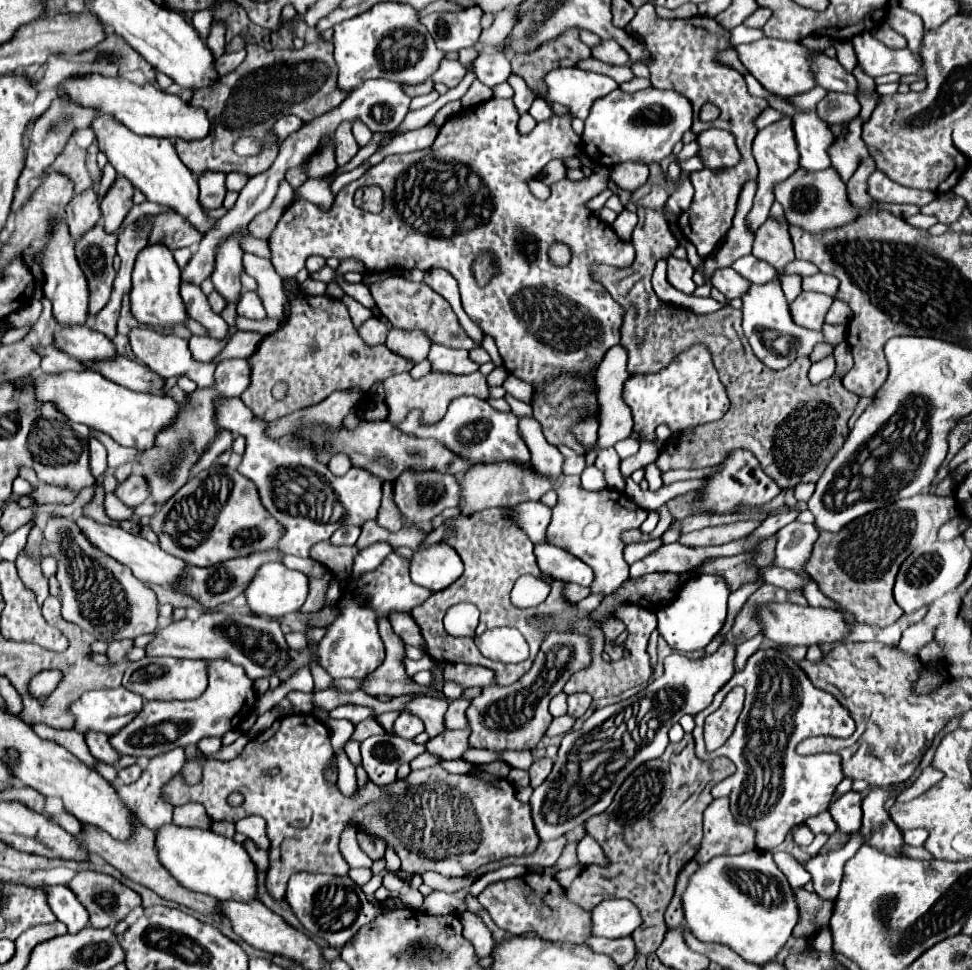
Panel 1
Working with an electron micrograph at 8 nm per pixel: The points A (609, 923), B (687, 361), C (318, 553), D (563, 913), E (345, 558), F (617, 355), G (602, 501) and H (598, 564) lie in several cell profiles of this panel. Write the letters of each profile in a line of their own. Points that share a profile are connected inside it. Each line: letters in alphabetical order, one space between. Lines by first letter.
A
B
C E
D
F
G H

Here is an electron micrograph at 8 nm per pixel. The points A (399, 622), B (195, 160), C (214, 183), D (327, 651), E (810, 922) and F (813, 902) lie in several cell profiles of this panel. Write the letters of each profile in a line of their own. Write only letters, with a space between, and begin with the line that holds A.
A
B
C
D
E F

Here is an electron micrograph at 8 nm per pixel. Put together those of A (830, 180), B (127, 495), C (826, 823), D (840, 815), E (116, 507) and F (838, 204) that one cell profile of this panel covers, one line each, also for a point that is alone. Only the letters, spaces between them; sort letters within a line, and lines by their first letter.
A F
B
C
D
E

